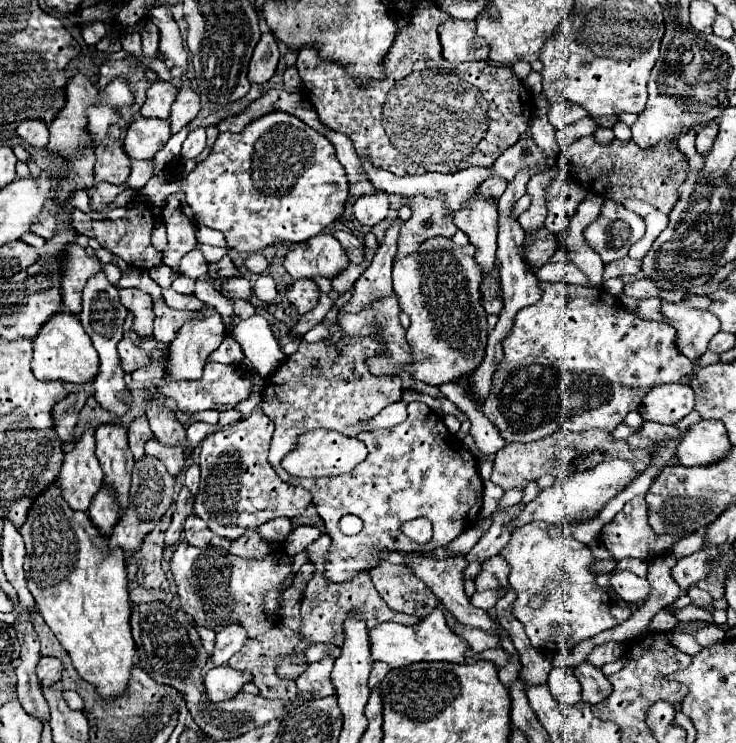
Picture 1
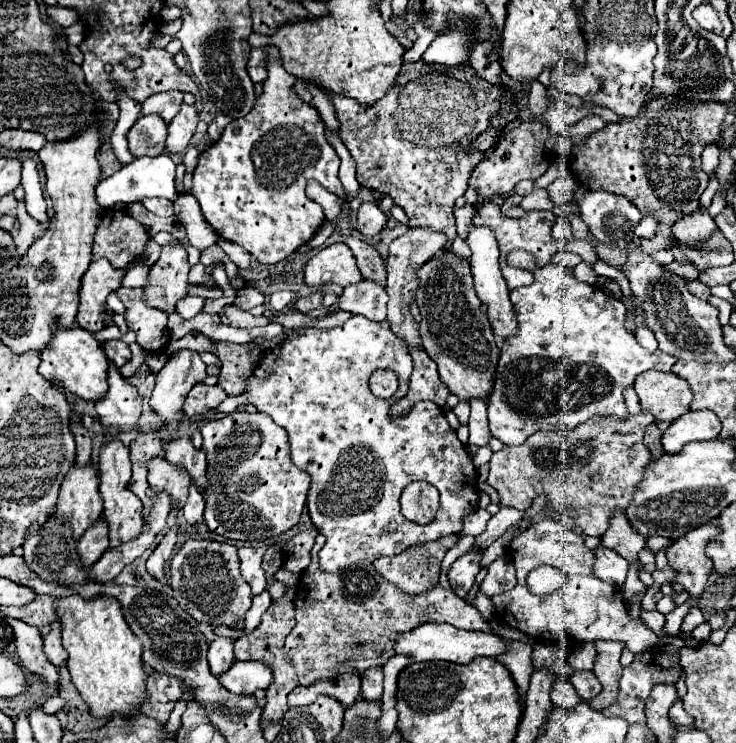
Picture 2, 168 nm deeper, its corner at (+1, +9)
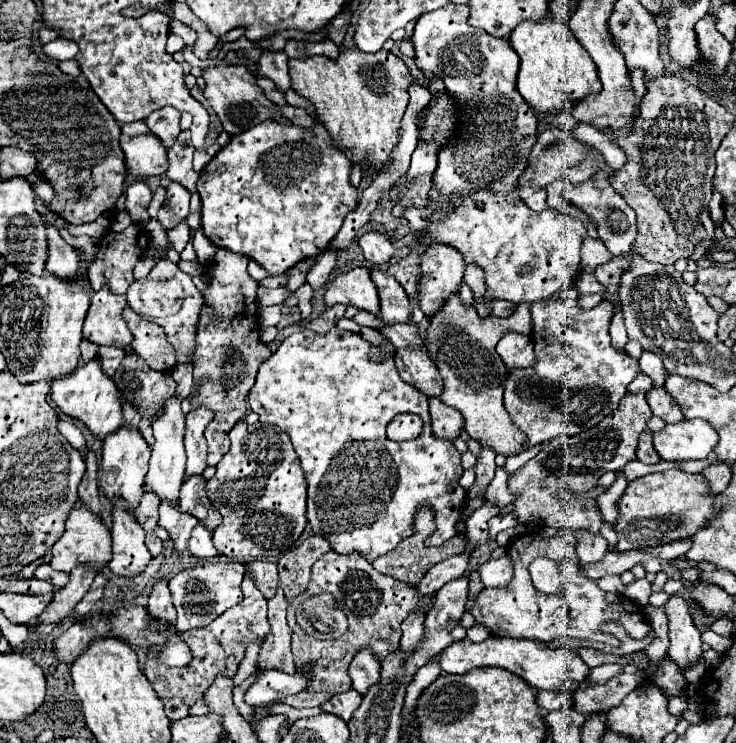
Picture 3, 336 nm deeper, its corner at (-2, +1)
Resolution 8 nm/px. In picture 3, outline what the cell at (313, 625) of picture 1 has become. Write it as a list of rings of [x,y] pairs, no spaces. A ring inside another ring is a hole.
[[[333,550],[327,552],[323,558],[319,558],[313,564],[307,592],[311,596],[321,594],[321,592],[331,592],[335,596],[339,608],[345,612],[345,616],[349,620],[349,628],[341,638],[321,642],[321,640],[305,634],[297,626],[293,608],[289,608],[289,612],[287,612],[287,624],[291,626],[291,632],[293,632],[291,648],[293,648],[293,656],[295,656],[295,666],[303,668],[305,664],[309,664],[313,668],[313,680],[309,682],[307,690],[329,692],[329,694],[339,694],[339,692],[345,692],[347,688],[351,688],[347,668],[349,668],[353,654],[357,654],[357,650],[361,650],[361,646],[371,646],[375,650],[375,656],[379,658],[379,662],[383,662],[383,658],[387,654],[391,654],[399,648],[401,622],[407,618],[407,614],[411,614],[411,610],[415,610],[415,608],[429,610],[433,606],[433,598],[419,596],[417,590],[411,588],[409,584],[399,582],[391,576],[379,574],[377,570],[373,570],[373,566],[363,556],[359,556],[359,554],[341,556]]]

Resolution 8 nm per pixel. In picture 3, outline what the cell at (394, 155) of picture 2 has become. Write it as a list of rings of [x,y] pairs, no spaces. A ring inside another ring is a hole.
[[[423,246],[421,270],[423,278],[419,282],[419,308],[425,312],[427,320],[431,320],[447,304],[447,300],[459,292],[465,274],[465,262],[459,258],[459,252],[451,250],[449,246]]]

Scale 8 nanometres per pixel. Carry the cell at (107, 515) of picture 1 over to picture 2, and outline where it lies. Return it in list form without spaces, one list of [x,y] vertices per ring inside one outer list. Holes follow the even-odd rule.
[[[100,516],[78,540],[80,562],[84,562],[84,566],[92,566],[100,558],[100,554],[108,550],[108,546],[110,546],[108,522],[104,520],[104,516]]]

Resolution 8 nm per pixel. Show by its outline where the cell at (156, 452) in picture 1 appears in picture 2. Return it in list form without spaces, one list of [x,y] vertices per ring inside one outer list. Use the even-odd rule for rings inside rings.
[[[154,456],[148,460],[148,484],[166,490],[172,496],[172,506],[182,508],[190,488],[190,474],[184,466],[170,464],[164,456]]]

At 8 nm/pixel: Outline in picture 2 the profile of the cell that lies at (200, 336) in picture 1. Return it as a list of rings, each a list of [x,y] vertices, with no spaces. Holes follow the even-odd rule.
[[[178,350],[156,374],[156,388],[150,398],[150,406],[162,416],[162,424],[168,430],[176,430],[182,420],[182,404],[188,390],[206,378],[206,364],[198,352]]]

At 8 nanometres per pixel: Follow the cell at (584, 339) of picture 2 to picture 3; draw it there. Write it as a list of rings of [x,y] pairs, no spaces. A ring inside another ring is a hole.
[[[541,300],[533,302],[533,332],[537,364],[527,370],[513,370],[505,382],[505,408],[511,414],[511,420],[523,430],[529,438],[529,446],[549,442],[555,436],[577,436],[587,428],[597,426],[607,414],[611,414],[621,398],[627,392],[629,382],[641,372],[637,360],[627,354],[617,352],[611,346],[609,324],[613,316],[611,302],[603,300],[597,308],[583,312],[579,306],[567,308],[561,300]]]

